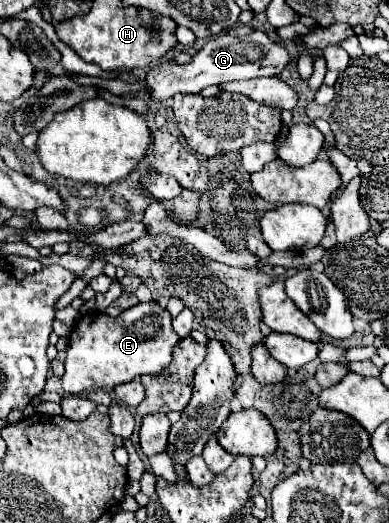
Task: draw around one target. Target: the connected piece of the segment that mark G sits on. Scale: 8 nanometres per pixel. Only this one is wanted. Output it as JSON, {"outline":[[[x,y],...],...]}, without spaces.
{"outline":[[[253,31],[251,35],[239,39],[233,35],[221,35],[217,39],[209,39],[201,51],[193,55],[189,65],[177,63],[161,63],[147,73],[147,85],[151,87],[151,97],[155,101],[165,101],[175,93],[199,93],[207,85],[217,85],[223,81],[235,79],[255,79],[255,77],[275,77],[289,69],[293,57],[285,49],[281,41],[273,41],[265,31]]]}

